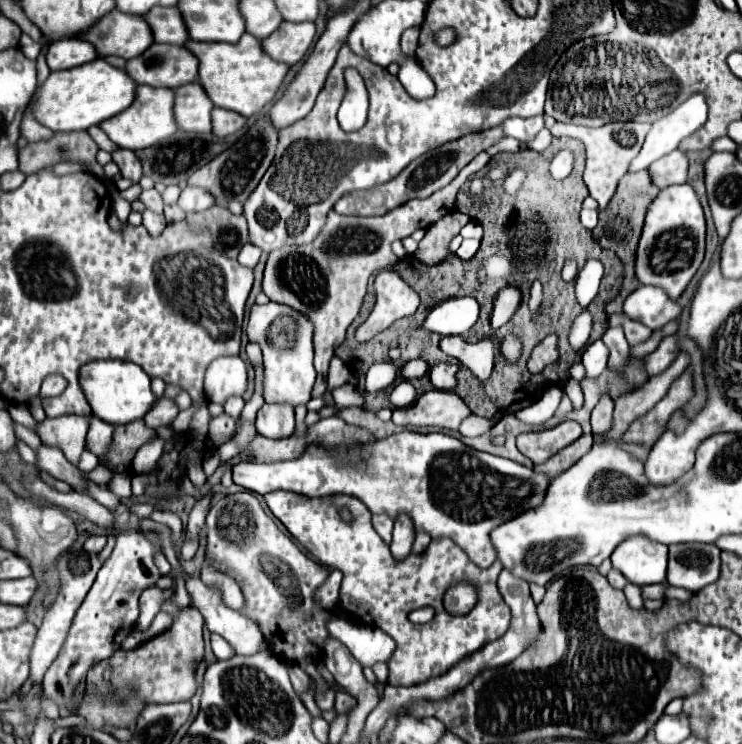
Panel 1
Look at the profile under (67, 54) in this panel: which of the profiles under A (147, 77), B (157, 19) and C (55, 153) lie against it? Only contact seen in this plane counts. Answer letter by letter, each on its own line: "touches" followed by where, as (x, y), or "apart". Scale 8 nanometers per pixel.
A: apart
B: apart
C: apart

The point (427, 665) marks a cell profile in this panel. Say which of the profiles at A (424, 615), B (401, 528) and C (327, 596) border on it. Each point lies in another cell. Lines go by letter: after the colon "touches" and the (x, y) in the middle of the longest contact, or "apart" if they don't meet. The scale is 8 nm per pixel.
A: touches (418, 608)
B: touches (393, 555)
C: touches (341, 585)

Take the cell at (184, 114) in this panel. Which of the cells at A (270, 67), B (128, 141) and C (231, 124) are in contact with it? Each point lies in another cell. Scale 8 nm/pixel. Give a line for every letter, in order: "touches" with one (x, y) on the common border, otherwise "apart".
A: touches (205, 93)
B: touches (173, 111)
C: touches (210, 119)

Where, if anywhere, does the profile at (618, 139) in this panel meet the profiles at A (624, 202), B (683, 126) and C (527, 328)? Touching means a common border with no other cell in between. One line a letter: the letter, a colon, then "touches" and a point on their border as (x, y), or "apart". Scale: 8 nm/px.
A: touches (614, 192)
B: touches (639, 150)
C: touches (584, 160)

